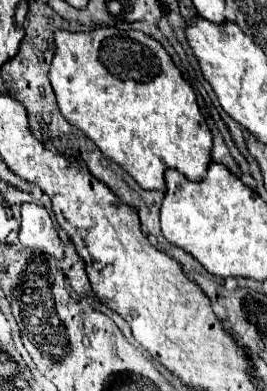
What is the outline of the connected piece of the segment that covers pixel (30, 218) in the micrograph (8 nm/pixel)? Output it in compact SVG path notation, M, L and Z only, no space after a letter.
M34 203L22 205L22 225L20 225L20 243L26 247L42 249L56 259L62 259L64 245L58 237L58 231L48 215L48 211Z

